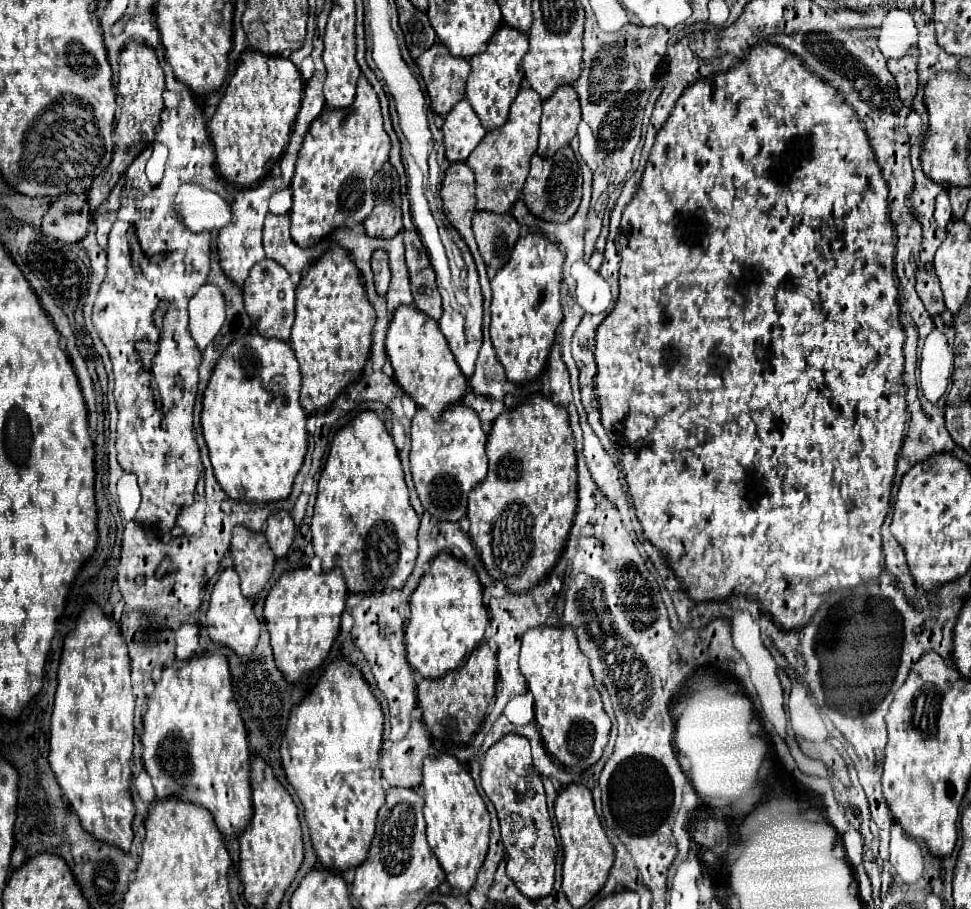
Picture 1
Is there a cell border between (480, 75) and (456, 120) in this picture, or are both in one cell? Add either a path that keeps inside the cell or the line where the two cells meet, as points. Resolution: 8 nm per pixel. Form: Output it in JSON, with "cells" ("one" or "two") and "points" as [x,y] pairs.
{"cells":"two","points":[[466,99],[471,104],[473,111],[477,114],[478,120],[481,121],[481,125],[485,128],[485,131],[488,132]]}

